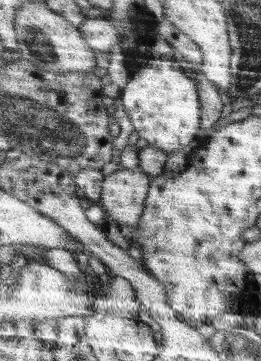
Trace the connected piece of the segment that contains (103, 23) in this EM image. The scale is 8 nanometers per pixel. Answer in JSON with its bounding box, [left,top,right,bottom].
[80,16,123,54]

